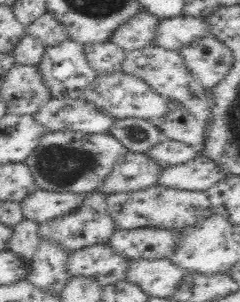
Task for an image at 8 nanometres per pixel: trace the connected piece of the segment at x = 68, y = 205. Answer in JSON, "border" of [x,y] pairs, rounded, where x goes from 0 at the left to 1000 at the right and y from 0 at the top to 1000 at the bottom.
{"border":[[[158,626],[92,662],[83,679],[100,682],[96,712],[108,728],[158,728],[167,742],[183,728],[221,728],[300,705],[300,695],[342,682],[350,659],[354,642],[250,642]]]}

